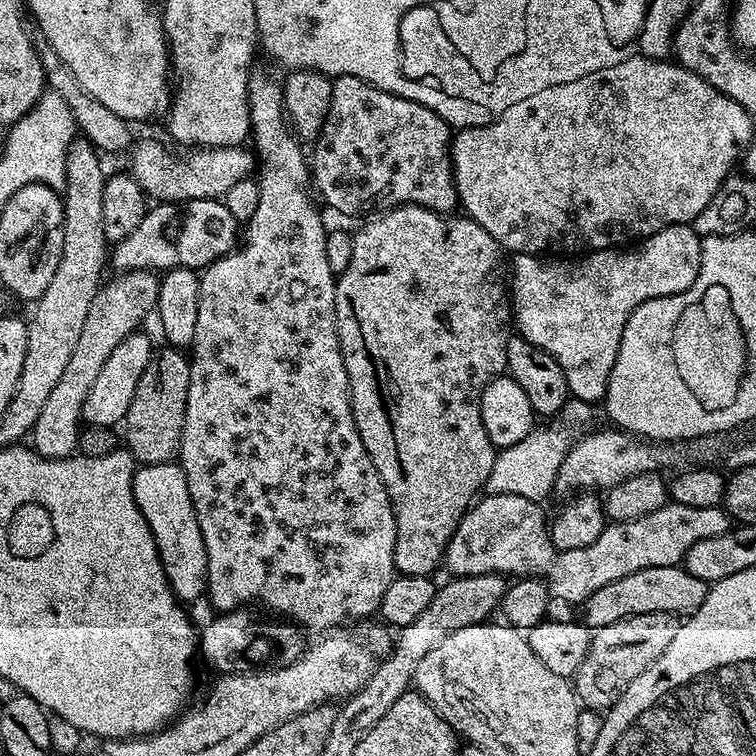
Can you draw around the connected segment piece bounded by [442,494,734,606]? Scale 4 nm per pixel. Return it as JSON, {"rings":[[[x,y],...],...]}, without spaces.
{"rings":[[[518,494],[481,495],[458,522],[444,551],[443,567],[448,567],[453,577],[498,572],[505,578],[539,578],[548,585],[549,597],[556,599],[557,596],[564,604],[582,606],[590,598],[590,594],[608,588],[610,582],[618,582],[618,578],[626,578],[626,574],[634,574],[638,570],[654,566],[683,565],[690,546],[694,546],[696,542],[706,542],[706,538],[718,538],[726,534],[734,524],[723,507],[682,506],[669,502],[642,518],[605,523],[596,542],[581,549],[562,552],[552,545],[549,536],[550,520],[549,517],[544,517],[540,508],[543,507],[537,501]]]}

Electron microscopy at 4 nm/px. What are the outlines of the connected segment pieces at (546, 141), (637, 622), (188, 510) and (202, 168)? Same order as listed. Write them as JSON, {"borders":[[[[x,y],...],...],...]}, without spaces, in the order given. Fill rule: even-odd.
{"borders":[[[[631,56],[614,66],[594,70],[574,82],[538,90],[538,94],[522,98],[514,106],[505,108],[497,120],[485,124],[483,128],[459,129],[453,135],[450,145],[452,177],[456,183],[458,204],[468,219],[478,222],[478,226],[482,226],[482,230],[486,230],[486,234],[490,234],[490,238],[494,238],[494,242],[498,242],[508,254],[584,254],[589,250],[628,246],[633,242],[645,240],[658,230],[666,230],[666,226],[691,224],[694,218],[698,218],[698,214],[702,214],[702,210],[710,206],[710,198],[714,198],[724,181],[733,175],[735,168],[732,167],[741,163],[748,145],[753,143],[752,124],[754,118],[751,114],[738,102],[734,102],[734,98],[726,98],[726,94],[710,86],[706,78],[667,59],[654,60],[651,56]]],[[[668,612],[654,614],[638,614],[625,620],[614,622],[610,626],[602,626],[592,632],[592,642],[582,666],[574,677],[576,698],[585,709],[607,710],[618,702],[618,698],[662,654],[666,654],[666,646],[674,642],[674,634],[678,634],[681,621]]],[[[179,463],[146,464],[137,467],[132,474],[134,502],[142,510],[142,518],[154,534],[162,570],[177,600],[189,602],[205,595],[208,586],[208,559],[206,542],[202,542],[202,530],[194,514],[190,490],[186,486],[186,474]]],[[[137,139],[131,145],[132,168],[130,174],[142,186],[145,197],[156,202],[179,202],[182,200],[214,200],[223,198],[230,186],[249,179],[254,172],[254,156],[247,147],[193,148],[185,156],[171,152],[156,140]]]]}

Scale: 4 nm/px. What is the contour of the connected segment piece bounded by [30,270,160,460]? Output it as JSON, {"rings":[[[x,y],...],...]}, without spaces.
{"rings":[[[134,270],[113,275],[113,280],[101,283],[96,297],[90,302],[90,314],[82,322],[82,334],[74,354],[70,354],[70,363],[54,385],[50,398],[46,398],[42,411],[38,413],[38,422],[34,422],[30,433],[30,447],[46,458],[66,458],[77,451],[82,431],[82,415],[86,394],[106,366],[106,358],[114,354],[114,346],[122,342],[140,324],[156,310],[156,299],[160,289],[160,276],[152,270]]]}

